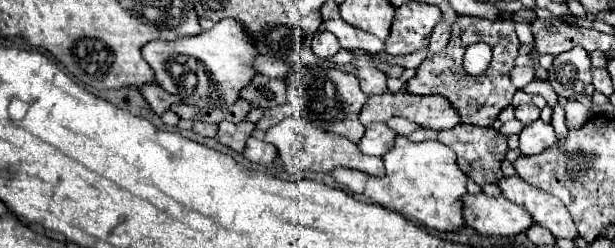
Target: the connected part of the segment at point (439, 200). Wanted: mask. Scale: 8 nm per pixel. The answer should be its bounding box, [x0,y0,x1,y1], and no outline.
[332,137,466,231]

